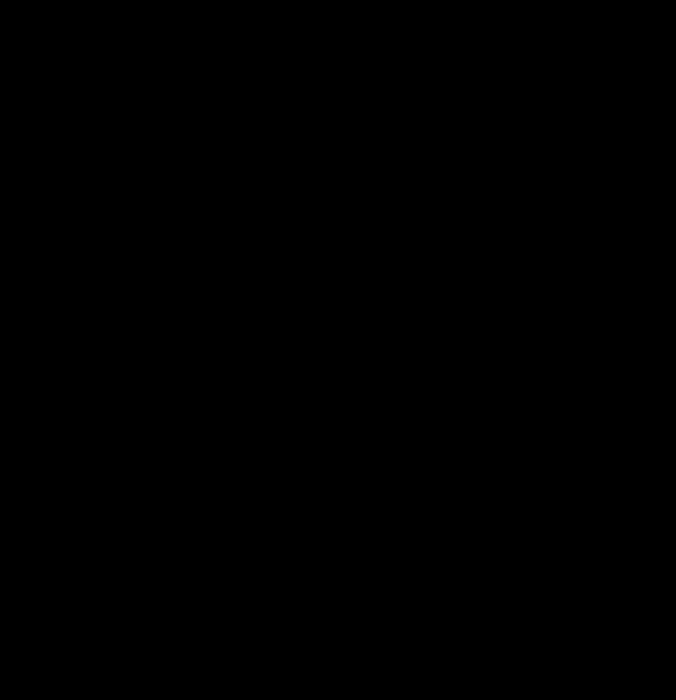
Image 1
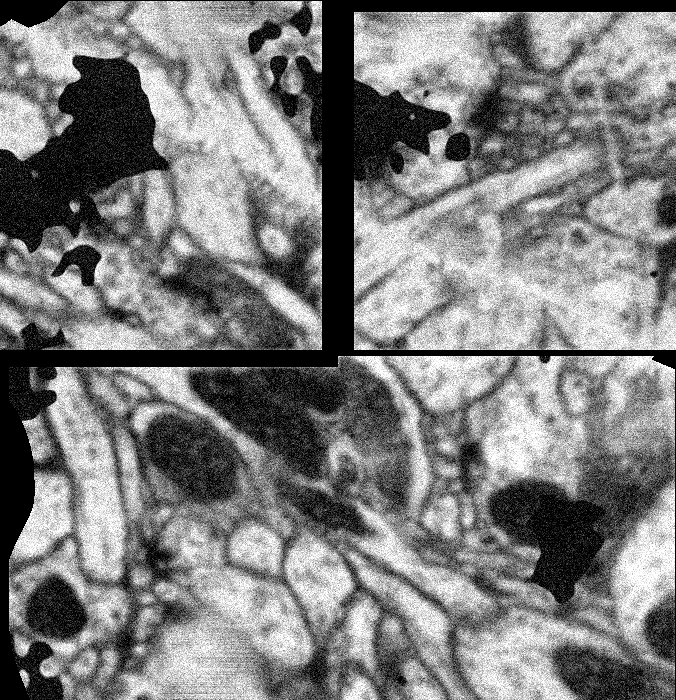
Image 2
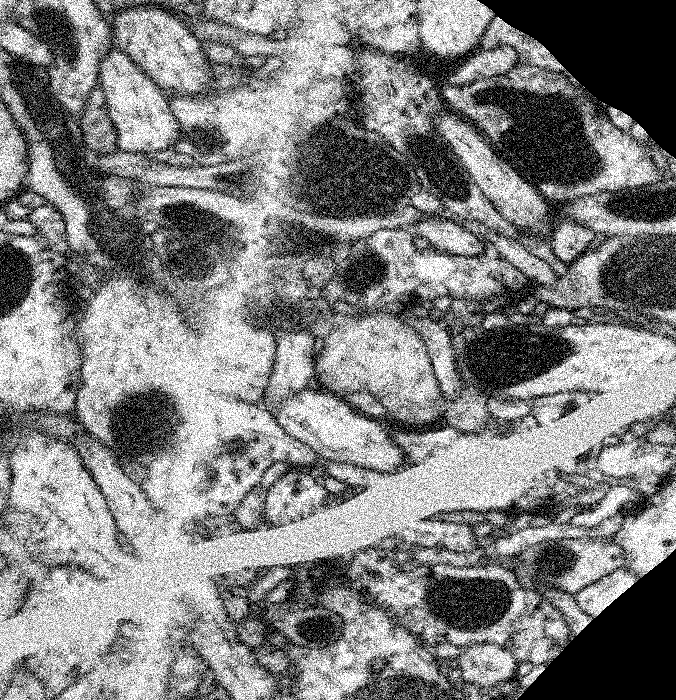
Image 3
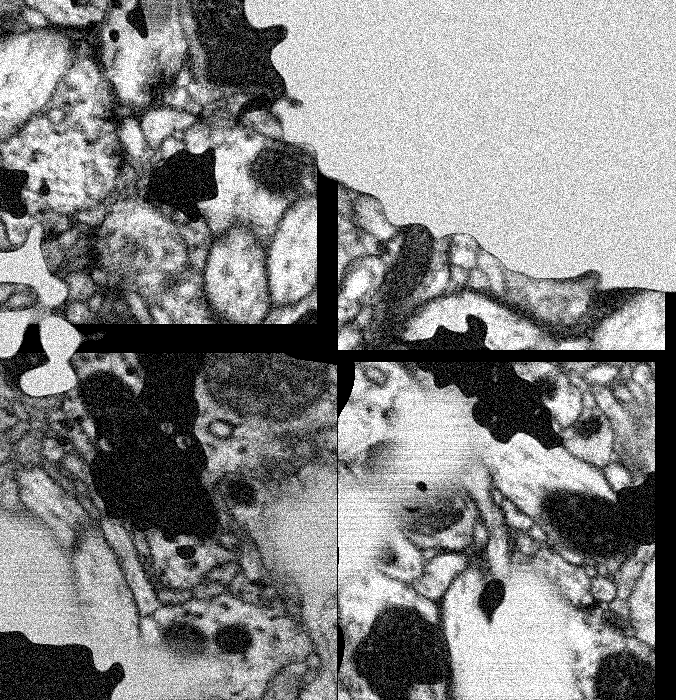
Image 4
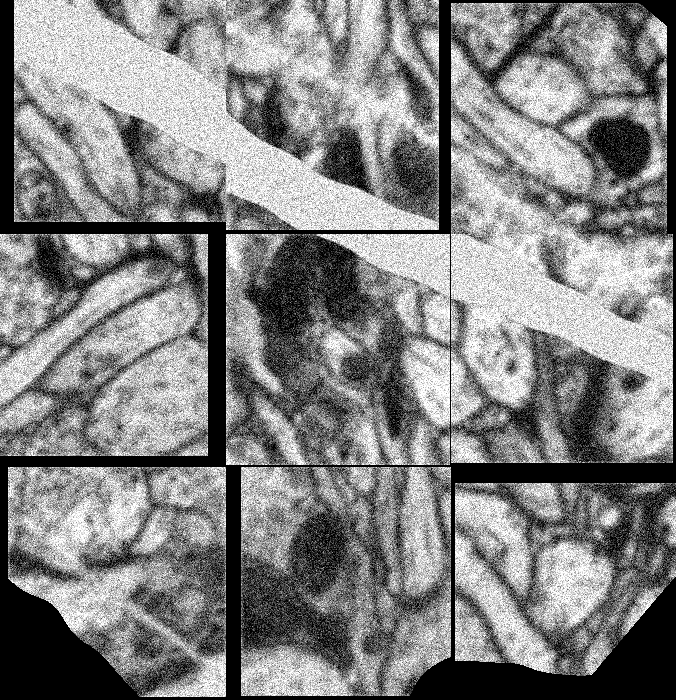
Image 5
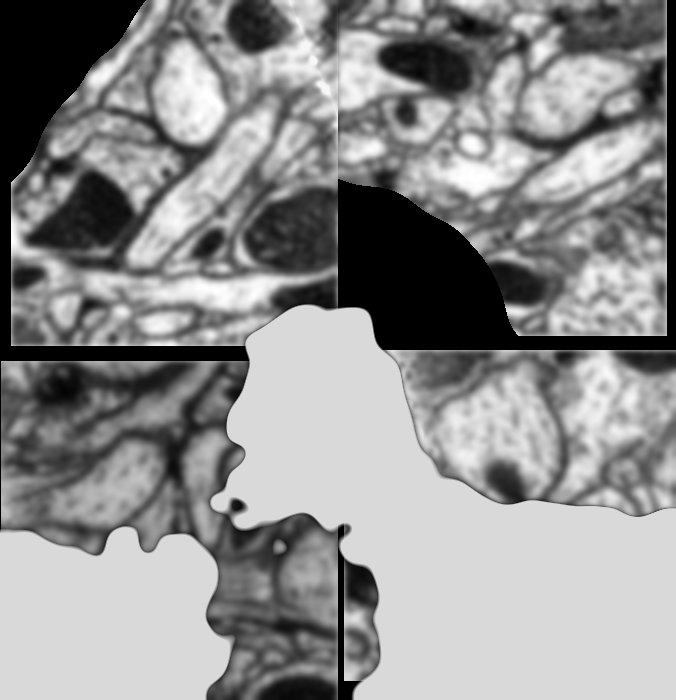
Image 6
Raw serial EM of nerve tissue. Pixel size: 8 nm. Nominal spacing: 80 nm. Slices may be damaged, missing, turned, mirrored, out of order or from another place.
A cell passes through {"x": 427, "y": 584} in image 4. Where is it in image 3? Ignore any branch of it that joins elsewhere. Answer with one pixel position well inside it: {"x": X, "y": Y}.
{"x": 569, "y": 241}

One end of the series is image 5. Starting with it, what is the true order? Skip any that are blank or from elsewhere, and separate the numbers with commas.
5, 2, 6, 3, 4

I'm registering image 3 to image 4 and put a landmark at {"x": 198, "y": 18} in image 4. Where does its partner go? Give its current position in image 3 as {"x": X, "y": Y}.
{"x": 372, "y": 157}

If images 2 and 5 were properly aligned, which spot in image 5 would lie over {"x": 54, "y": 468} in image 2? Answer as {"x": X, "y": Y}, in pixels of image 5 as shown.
{"x": 503, "y": 79}

